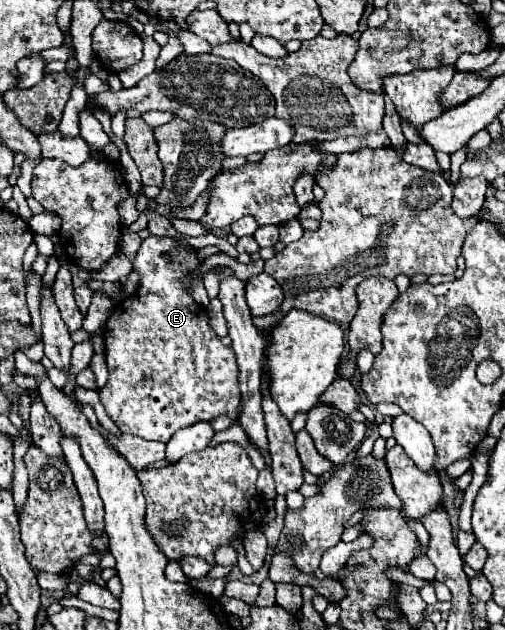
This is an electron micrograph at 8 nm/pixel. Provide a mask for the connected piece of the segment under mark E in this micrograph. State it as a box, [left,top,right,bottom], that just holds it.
[99,236,241,444]

